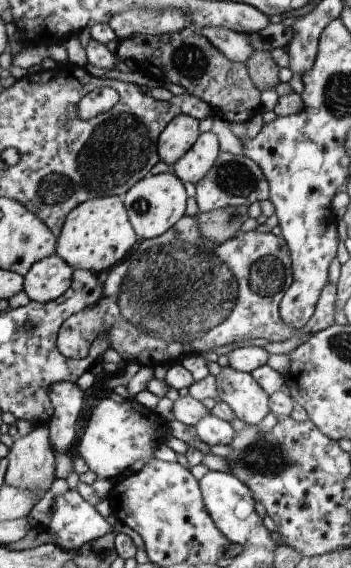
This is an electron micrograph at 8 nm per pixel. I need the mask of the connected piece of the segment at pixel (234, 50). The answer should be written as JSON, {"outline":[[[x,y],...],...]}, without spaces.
{"outline":[[[209,27],[200,33],[207,36],[225,56],[234,62],[246,63],[256,53],[256,47],[247,34],[221,29],[221,27]]]}

